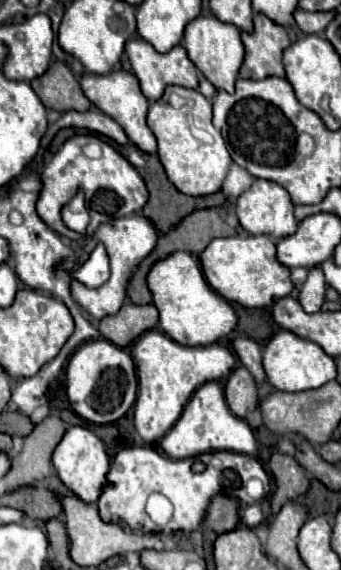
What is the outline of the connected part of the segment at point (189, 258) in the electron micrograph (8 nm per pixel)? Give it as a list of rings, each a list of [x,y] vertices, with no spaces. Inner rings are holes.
[[[173,252],[163,260],[157,260],[149,274],[147,274],[147,284],[153,296],[153,304],[159,310],[159,328],[169,336],[175,338],[175,342],[183,342],[183,346],[207,346],[211,342],[217,342],[221,338],[225,338],[237,324],[237,316],[233,312],[233,308],[229,306],[229,302],[215,290],[211,290],[211,286],[207,284],[207,280],[203,278],[203,272],[199,268],[199,262],[193,254],[189,252]]]

